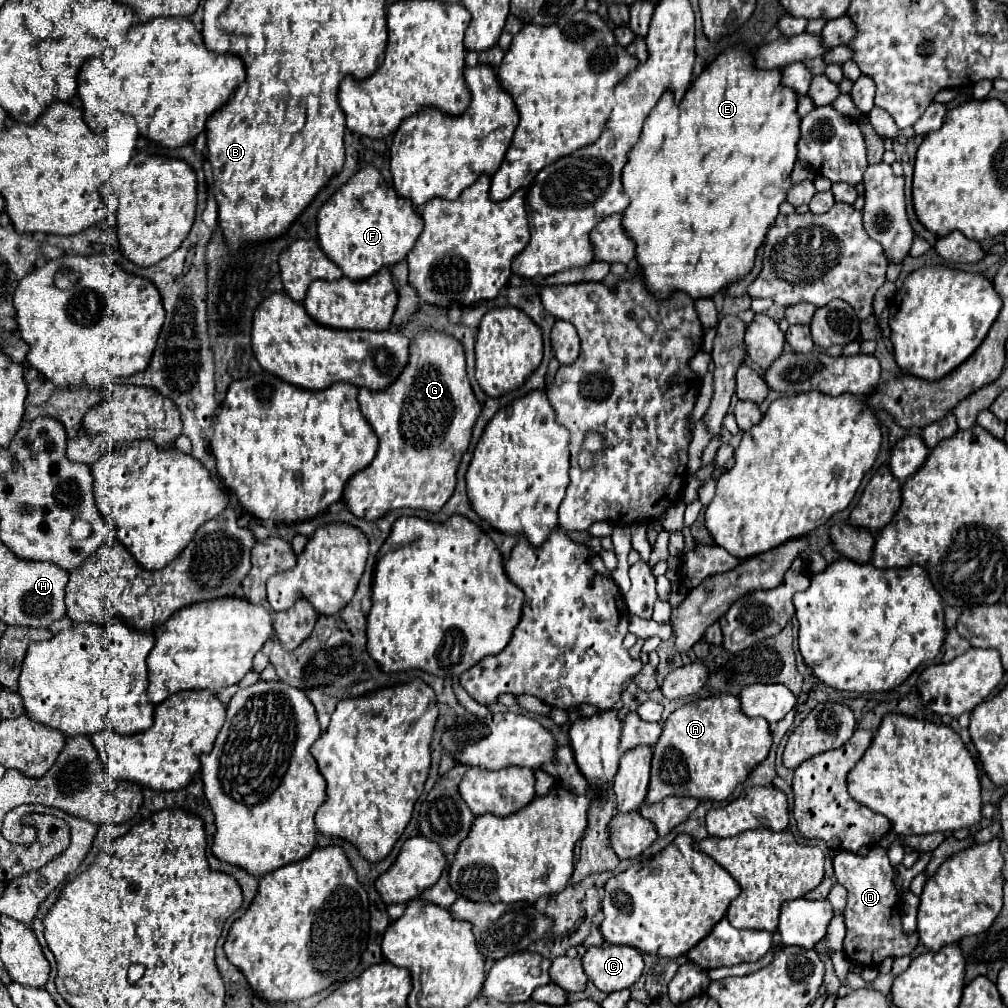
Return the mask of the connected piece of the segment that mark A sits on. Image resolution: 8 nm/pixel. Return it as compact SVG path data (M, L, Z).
M730 694L710 696L696 702L690 702L670 714L668 722L662 728L662 736L654 746L652 760L652 778L646 802L654 804L668 796L692 796L696 800L726 800L738 784L742 784L748 774L766 760L772 746L772 734L764 718L750 718L742 712L740 700Z

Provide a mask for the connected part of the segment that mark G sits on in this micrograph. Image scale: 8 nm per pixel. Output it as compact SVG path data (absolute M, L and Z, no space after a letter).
M418 332L410 346L410 362L398 376L398 380L382 392L360 388L358 402L364 418L378 434L380 446L372 464L348 480L344 488L344 502L348 510L356 518L364 518L368 522L378 520L390 510L398 508L440 512L440 508L448 502L456 488L456 470L462 460L462 454L470 446L472 428L480 416L480 404L474 398L466 376L466 358L462 344L442 332Z

